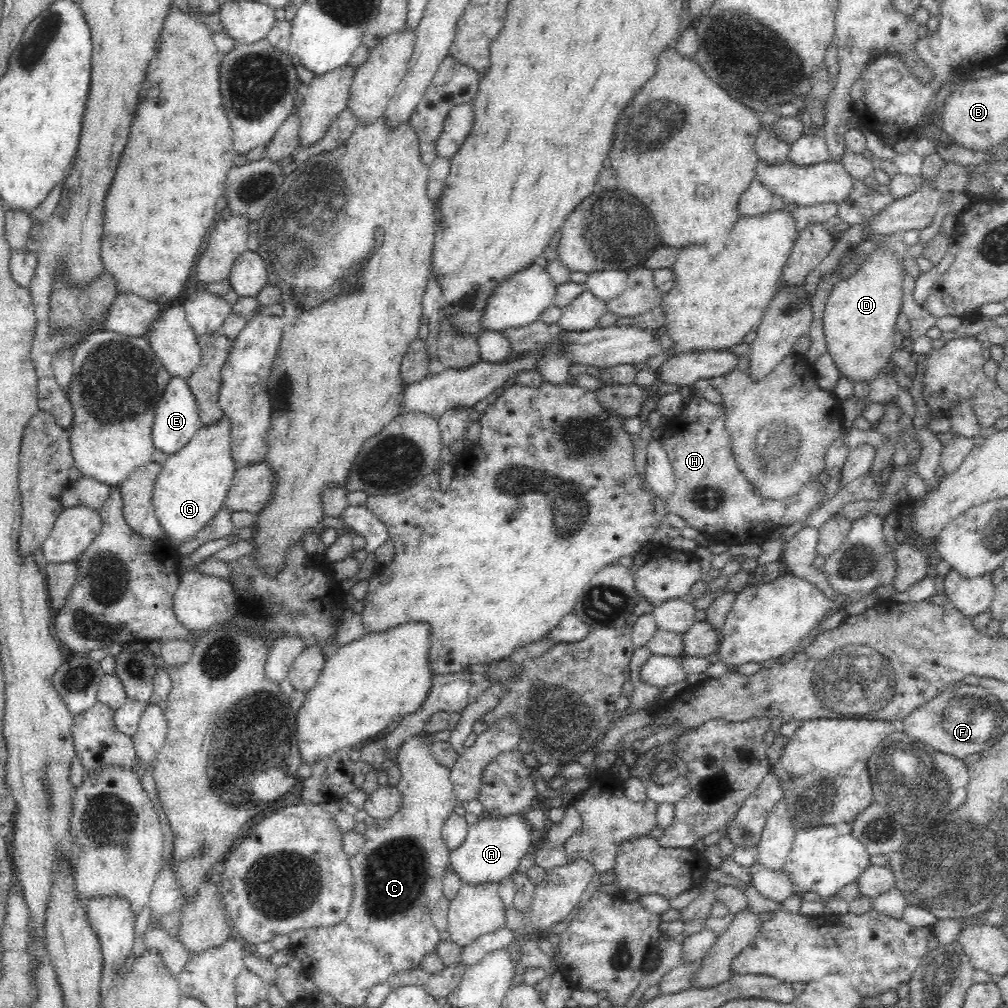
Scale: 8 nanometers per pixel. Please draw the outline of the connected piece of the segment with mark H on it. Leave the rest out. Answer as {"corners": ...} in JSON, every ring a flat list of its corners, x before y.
{"corners":[[694,392,690,396,680,413,671,418,665,418,662,429,657,433,657,440,666,452,677,483,674,496,667,502,667,512,669,515,674,513,682,516,688,525,703,532,710,542,729,545,756,542,761,545,775,527,805,521,814,510,818,509,818,506,822,506,821,503,828,494,828,485,831,480,826,466,824,471,816,474,817,476,812,481,808,481,809,484,797,494,783,500,763,498,756,493,736,463,736,455,732,451,732,439,726,427,725,408,721,403,709,402,700,392]]}

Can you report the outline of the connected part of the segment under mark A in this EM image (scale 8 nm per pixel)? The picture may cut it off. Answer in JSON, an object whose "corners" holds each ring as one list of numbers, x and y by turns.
{"corners":[[522,812,508,816,483,815,478,822,469,825,464,842,456,850,451,850,450,864,464,884,499,883,502,879,508,879,508,876,518,868,524,855,534,849,535,838,536,834,526,823,526,817]]}

